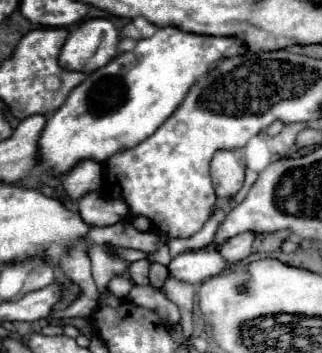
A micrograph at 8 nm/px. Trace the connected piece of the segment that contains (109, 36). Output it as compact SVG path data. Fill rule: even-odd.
M88 19L80 23L66 39L60 51L60 67L92 73L104 67L118 45L118 29L108 19Z

